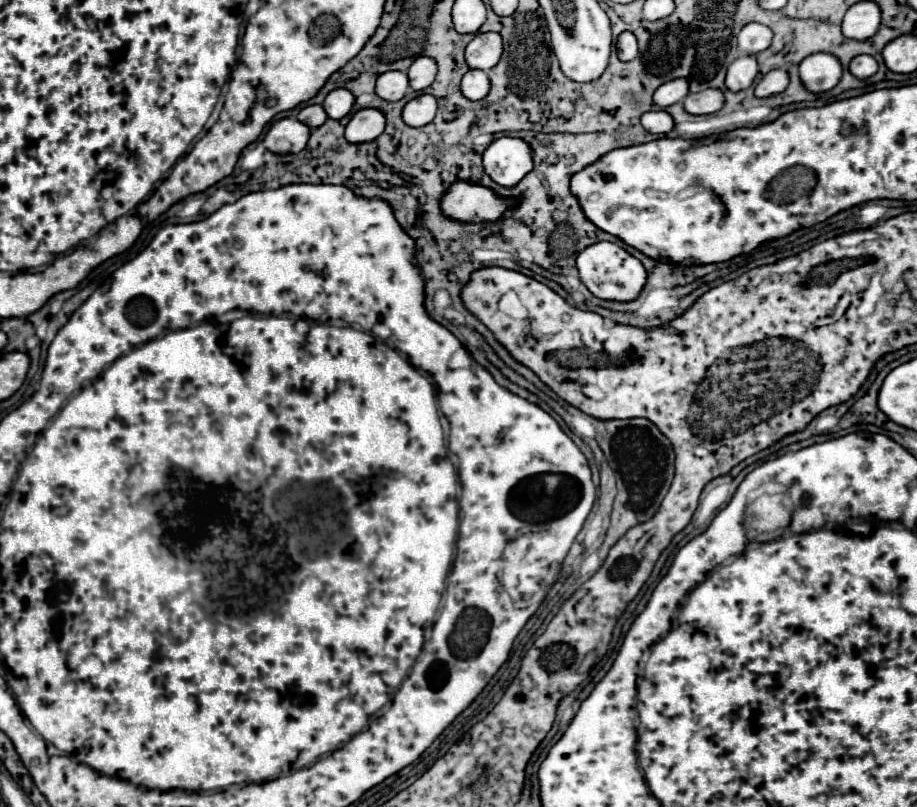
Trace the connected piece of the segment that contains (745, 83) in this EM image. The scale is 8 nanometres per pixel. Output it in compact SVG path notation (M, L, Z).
M742 56L734 60L726 72L726 88L732 92L740 92L752 86L758 74L758 62L754 56Z

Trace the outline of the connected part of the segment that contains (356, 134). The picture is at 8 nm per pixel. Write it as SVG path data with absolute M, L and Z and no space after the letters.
M374 108L358 110L346 126L346 140L352 144L370 142L384 132L384 126L386 126L386 120L380 110L374 110Z

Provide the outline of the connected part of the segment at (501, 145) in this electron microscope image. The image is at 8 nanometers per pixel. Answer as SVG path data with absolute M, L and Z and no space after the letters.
M498 138L484 152L484 172L500 186L514 188L530 170L530 146L520 138Z

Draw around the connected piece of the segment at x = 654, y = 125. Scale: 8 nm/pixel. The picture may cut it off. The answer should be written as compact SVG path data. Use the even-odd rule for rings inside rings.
M666 110L646 112L642 114L642 126L646 132L652 132L652 134L668 134L674 128L674 120Z

